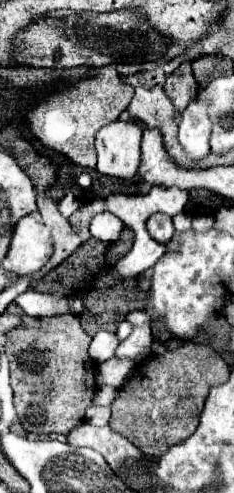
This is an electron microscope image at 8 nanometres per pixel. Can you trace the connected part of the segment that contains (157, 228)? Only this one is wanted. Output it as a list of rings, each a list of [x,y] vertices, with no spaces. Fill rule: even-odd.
[[[155,213],[155,215],[151,215],[149,221],[147,221],[147,231],[149,231],[149,235],[151,235],[155,241],[159,241],[159,243],[163,243],[163,245],[169,243],[171,237],[173,237],[173,233],[175,233],[171,217],[165,215],[165,213]]]

